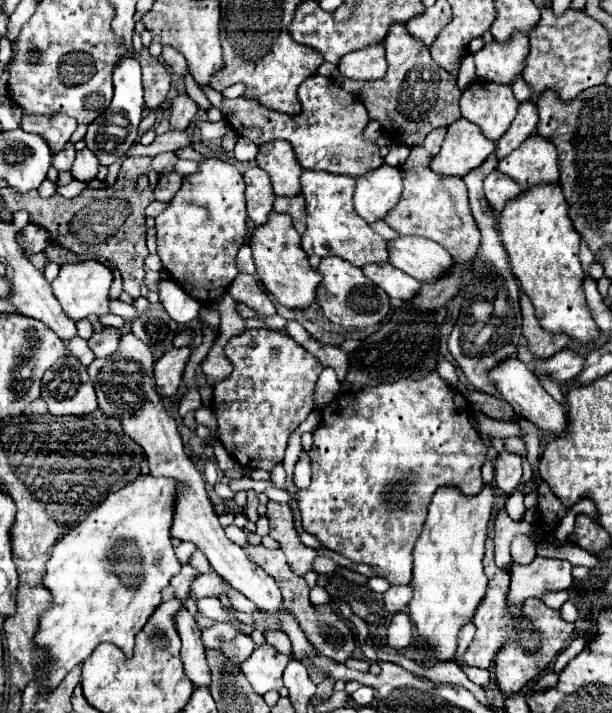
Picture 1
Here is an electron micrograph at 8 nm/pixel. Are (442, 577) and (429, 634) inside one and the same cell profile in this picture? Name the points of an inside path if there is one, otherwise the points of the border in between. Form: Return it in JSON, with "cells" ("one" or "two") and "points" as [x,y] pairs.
{"cells":"one","points":[[432,606]]}

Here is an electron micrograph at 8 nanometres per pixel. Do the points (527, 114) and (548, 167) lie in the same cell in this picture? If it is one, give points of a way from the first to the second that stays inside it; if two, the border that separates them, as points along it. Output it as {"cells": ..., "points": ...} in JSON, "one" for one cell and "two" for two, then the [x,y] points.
{"cells":"two","points":[[499,159],[508,156],[526,138],[537,133]]}

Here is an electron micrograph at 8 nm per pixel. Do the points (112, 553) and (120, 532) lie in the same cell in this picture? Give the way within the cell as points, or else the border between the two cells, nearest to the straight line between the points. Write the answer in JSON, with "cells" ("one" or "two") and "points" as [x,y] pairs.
{"cells":"one","points":[[110,543]]}

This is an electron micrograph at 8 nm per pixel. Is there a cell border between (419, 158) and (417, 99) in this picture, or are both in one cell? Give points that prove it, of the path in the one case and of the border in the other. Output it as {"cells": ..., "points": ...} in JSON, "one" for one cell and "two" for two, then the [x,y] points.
{"cells":"two","points":[[411,147],[422,146],[422,144],[424,144],[425,142],[425,139],[428,136]]}

